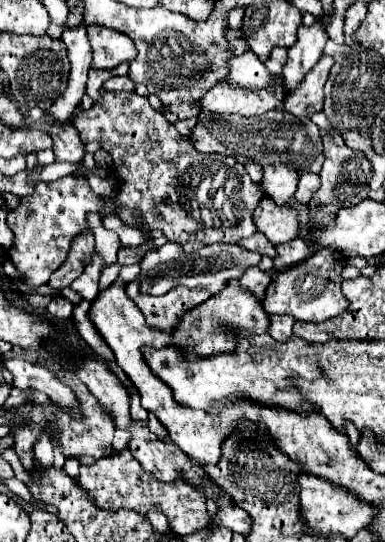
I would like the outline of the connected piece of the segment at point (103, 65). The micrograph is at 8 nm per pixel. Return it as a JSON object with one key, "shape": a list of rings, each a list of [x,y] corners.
{"shape":[[[89,25],[87,33],[93,47],[93,69],[113,69],[121,63],[133,61],[137,55],[133,41],[127,35],[121,35],[119,31]]]}

